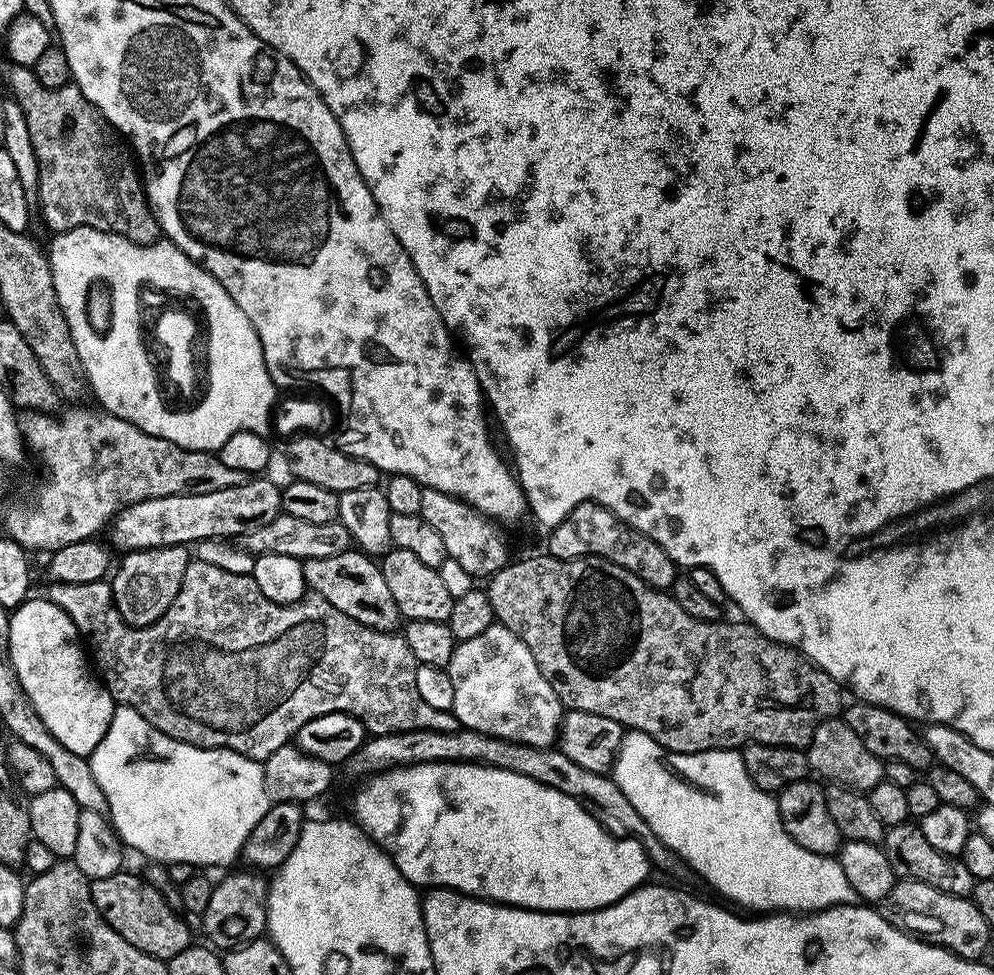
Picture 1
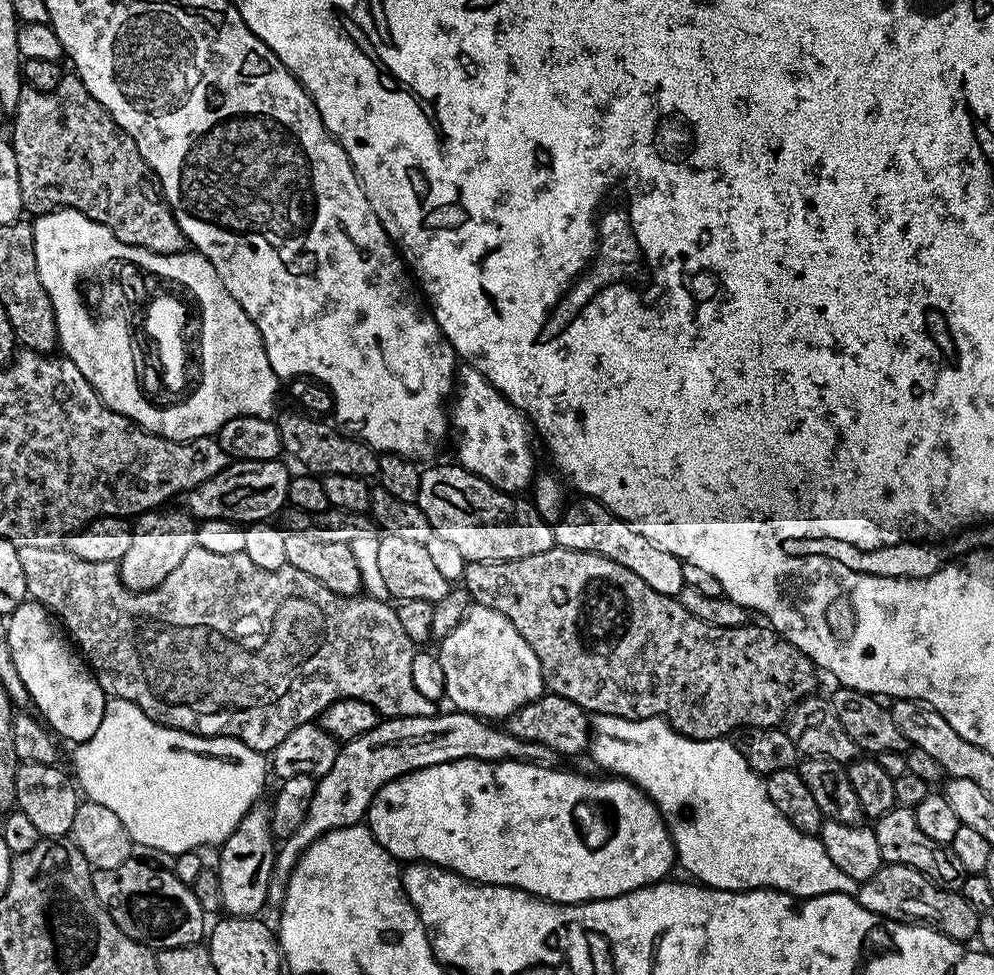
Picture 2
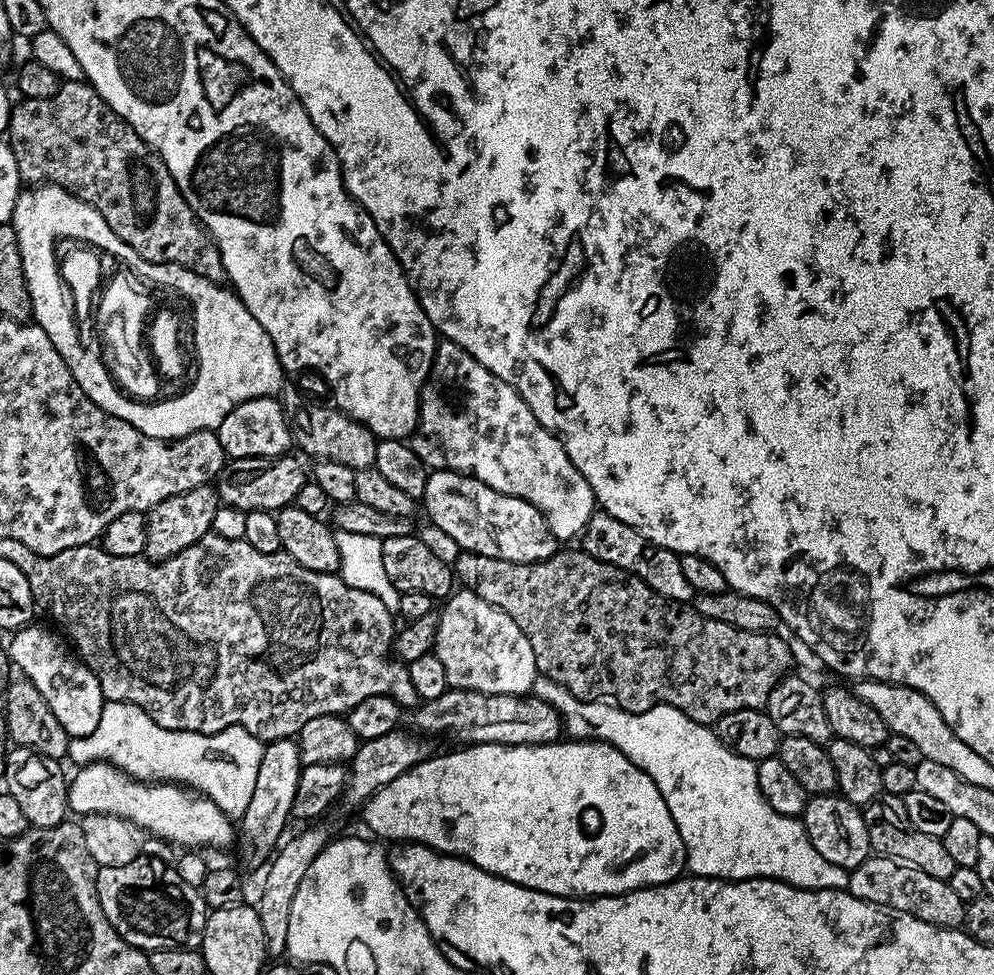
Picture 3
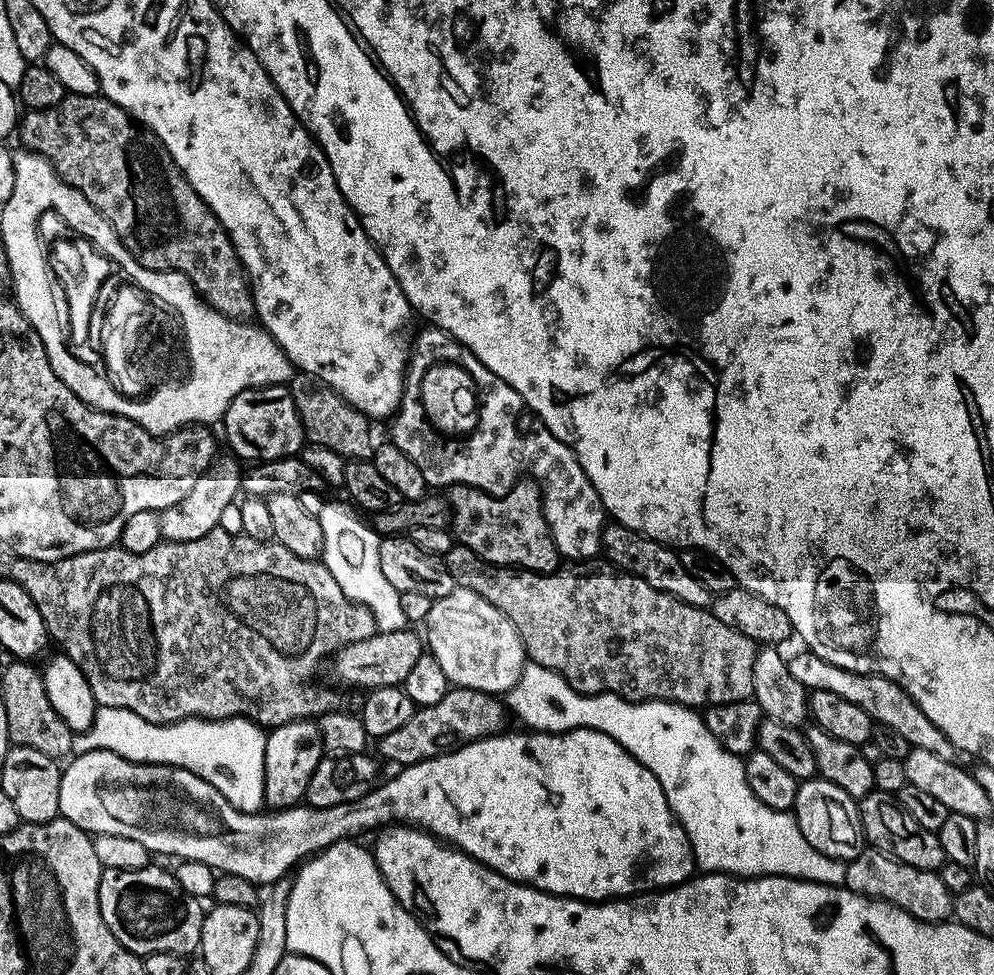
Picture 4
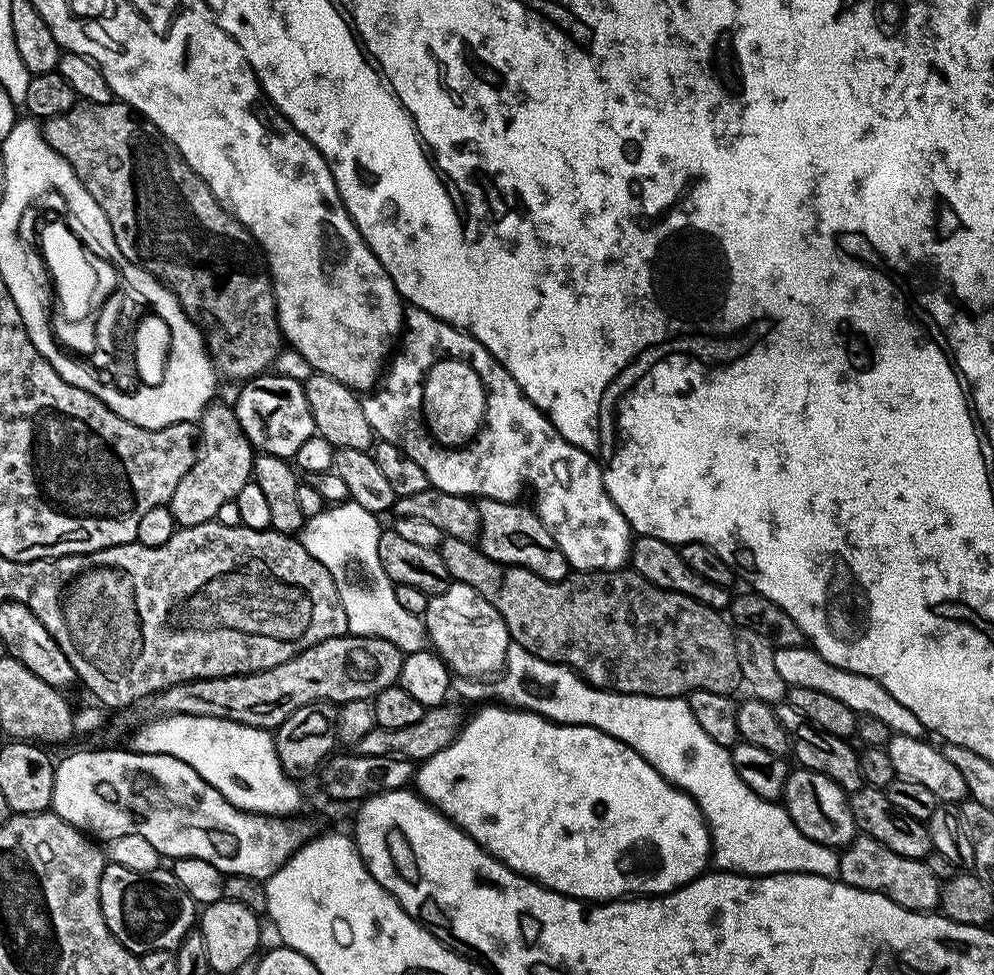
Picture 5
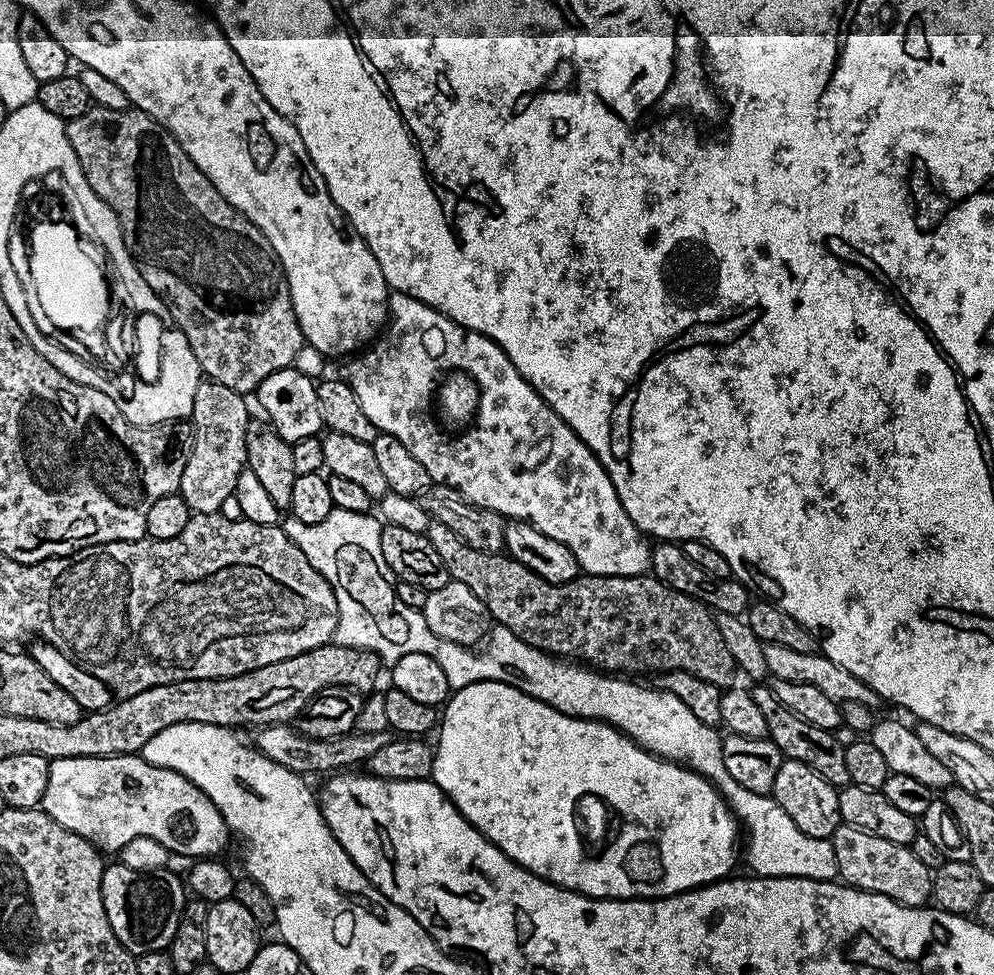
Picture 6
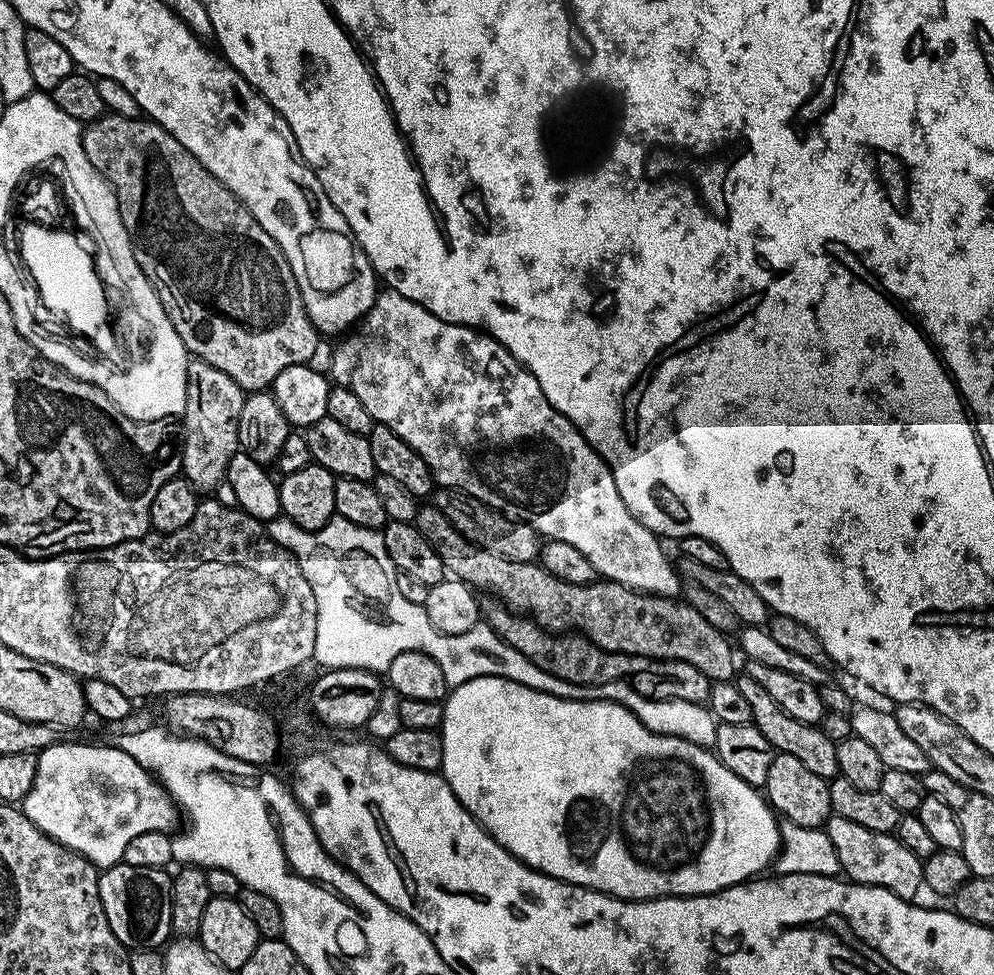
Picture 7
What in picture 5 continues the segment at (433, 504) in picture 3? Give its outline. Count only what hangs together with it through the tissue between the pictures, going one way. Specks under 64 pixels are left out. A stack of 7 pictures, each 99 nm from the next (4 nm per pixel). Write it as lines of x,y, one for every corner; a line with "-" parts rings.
481,499
480,538
478,547
492,560
503,564
516,564
519,568
530,570
547,580
565,580
570,569
562,550
558,550
558,542
550,538
550,530
536,513
535,507
524,505
524,502
510,500

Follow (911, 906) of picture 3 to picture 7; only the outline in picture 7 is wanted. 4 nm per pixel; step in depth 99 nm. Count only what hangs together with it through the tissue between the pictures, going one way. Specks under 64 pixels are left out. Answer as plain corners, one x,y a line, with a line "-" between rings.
835,814
828,817
826,831
838,854
840,872
853,884
865,884
890,890
898,898
915,901
924,888
924,865
898,838
890,832
866,830
850,818

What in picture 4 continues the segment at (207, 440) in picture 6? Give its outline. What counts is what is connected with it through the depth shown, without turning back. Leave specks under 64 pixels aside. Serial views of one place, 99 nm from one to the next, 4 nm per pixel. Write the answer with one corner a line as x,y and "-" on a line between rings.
217,459
211,468
205,470
194,482
194,487
186,493
182,502
174,502
174,506
162,509
160,514
160,534
168,542
194,542
194,538
202,538
220,527
219,519
242,492
242,464
239,459

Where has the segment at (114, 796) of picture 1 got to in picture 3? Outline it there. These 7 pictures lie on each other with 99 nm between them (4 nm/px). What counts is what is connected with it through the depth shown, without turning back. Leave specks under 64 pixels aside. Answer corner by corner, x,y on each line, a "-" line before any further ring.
110,700
105,703
94,734
69,739
67,759
73,760
76,766
93,762
114,764
130,778
137,775
136,768
149,764
152,768
142,773
145,781
168,782
175,777
199,795
210,797
229,817
239,818
246,806
250,806
250,794
254,794
252,784
258,778
263,753
264,744
244,728
227,728
211,734
171,732
155,724
138,706

